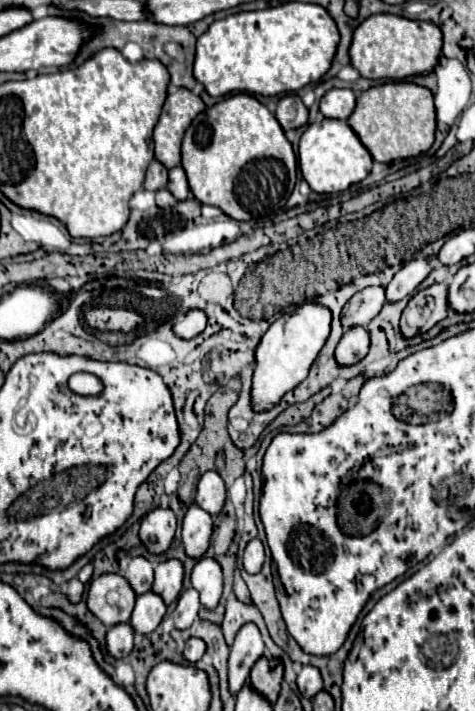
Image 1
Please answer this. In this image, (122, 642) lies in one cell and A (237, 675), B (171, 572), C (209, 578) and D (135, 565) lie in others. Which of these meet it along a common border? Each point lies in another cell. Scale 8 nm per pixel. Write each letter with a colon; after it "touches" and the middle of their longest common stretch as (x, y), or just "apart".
A: apart
B: apart
C: apart
D: apart

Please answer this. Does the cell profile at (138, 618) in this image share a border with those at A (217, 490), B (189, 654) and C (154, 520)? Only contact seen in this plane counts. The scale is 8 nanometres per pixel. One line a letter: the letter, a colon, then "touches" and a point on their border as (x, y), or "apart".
A: apart
B: apart
C: apart

